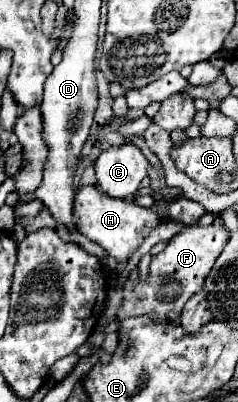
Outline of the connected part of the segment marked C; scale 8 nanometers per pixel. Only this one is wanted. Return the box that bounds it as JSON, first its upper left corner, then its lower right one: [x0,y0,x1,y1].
[94,143,150,199]

